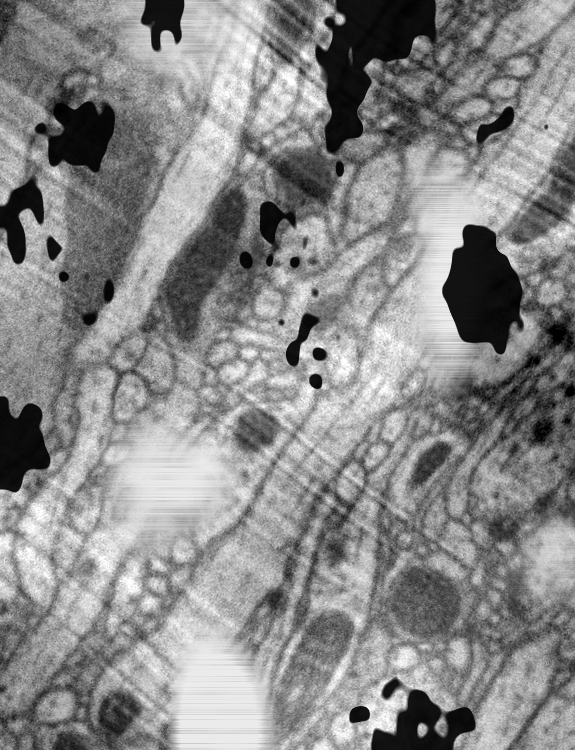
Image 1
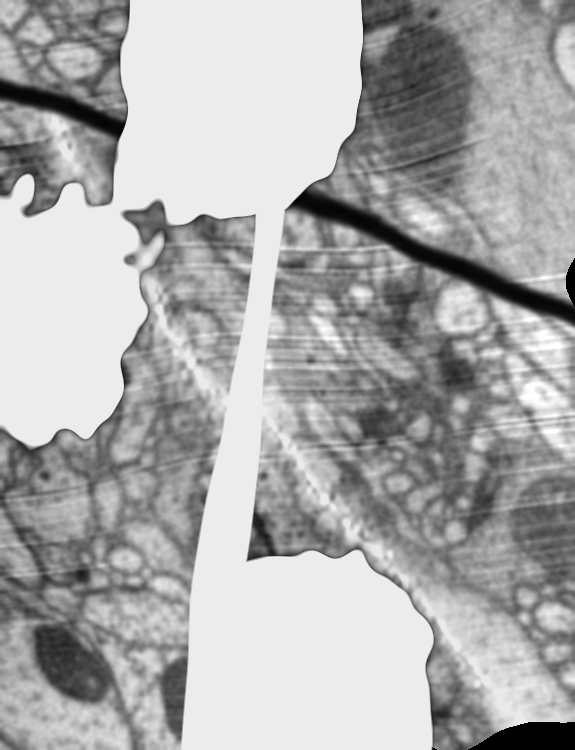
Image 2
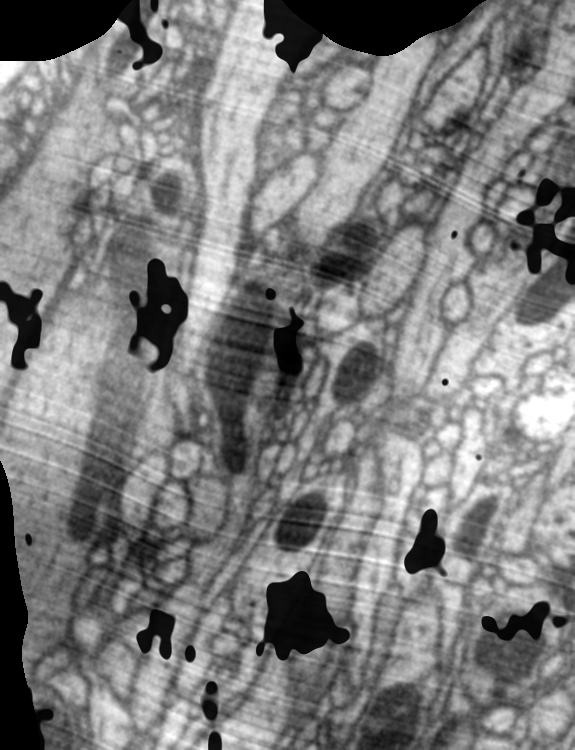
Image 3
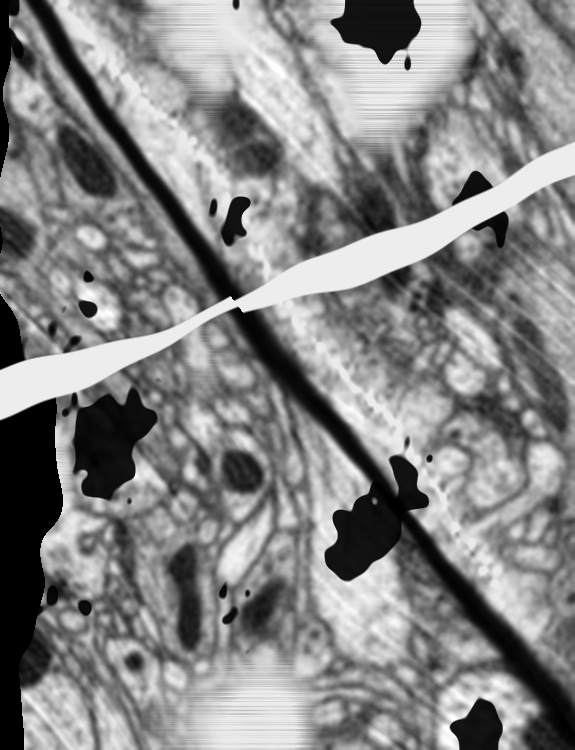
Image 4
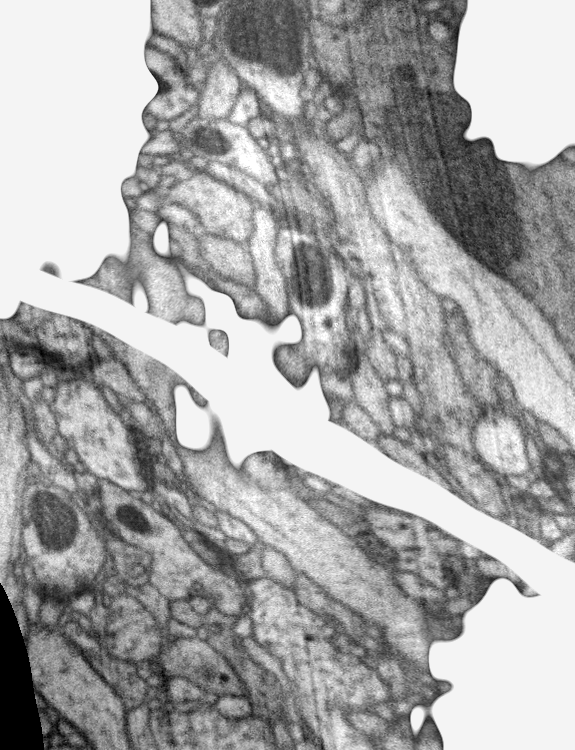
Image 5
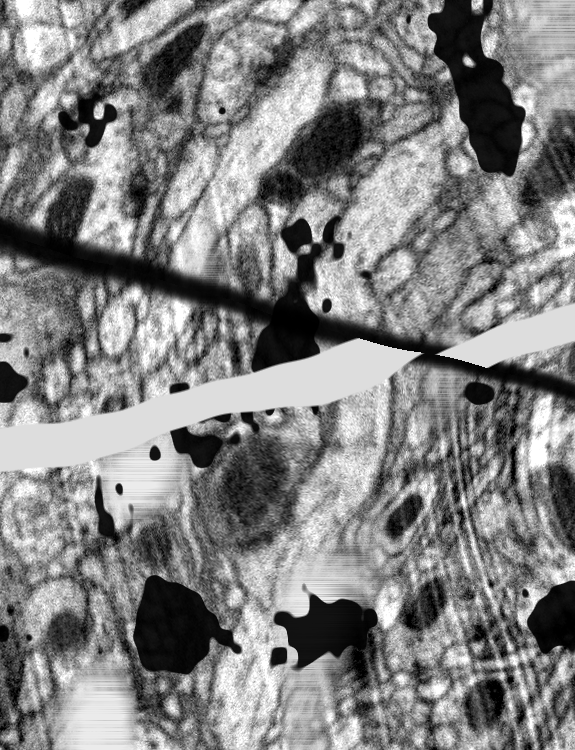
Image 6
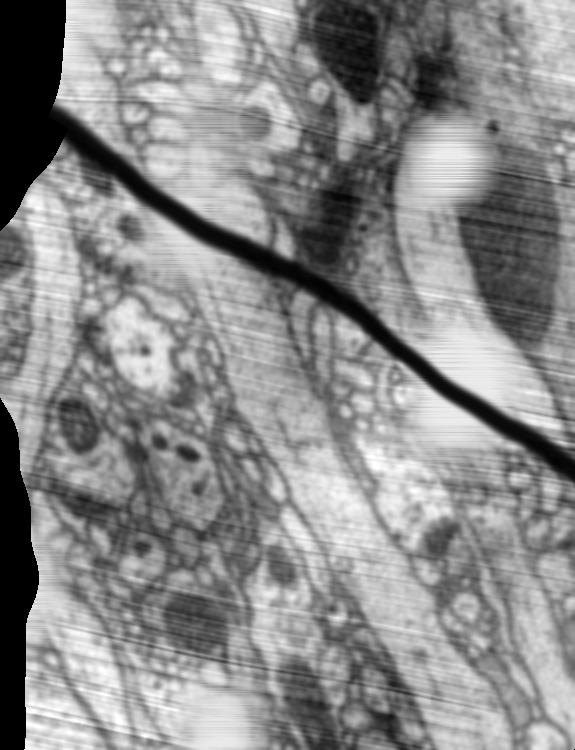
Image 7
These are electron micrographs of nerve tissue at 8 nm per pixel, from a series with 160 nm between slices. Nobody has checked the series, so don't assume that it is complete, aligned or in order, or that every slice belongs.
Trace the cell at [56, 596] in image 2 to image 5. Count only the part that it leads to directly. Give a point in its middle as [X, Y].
[141, 742]

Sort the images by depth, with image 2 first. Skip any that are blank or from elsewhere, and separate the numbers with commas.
2, 5, 7, 1, 3, 4, 6

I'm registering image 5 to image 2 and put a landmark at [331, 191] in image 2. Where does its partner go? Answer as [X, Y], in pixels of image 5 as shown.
[374, 240]

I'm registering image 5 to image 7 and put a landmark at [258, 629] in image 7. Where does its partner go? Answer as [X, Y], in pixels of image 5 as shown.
[264, 661]

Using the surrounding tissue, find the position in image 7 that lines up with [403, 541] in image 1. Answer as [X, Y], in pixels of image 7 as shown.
[211, 549]

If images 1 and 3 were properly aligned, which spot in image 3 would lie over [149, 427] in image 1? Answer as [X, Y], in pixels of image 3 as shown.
[197, 545]

